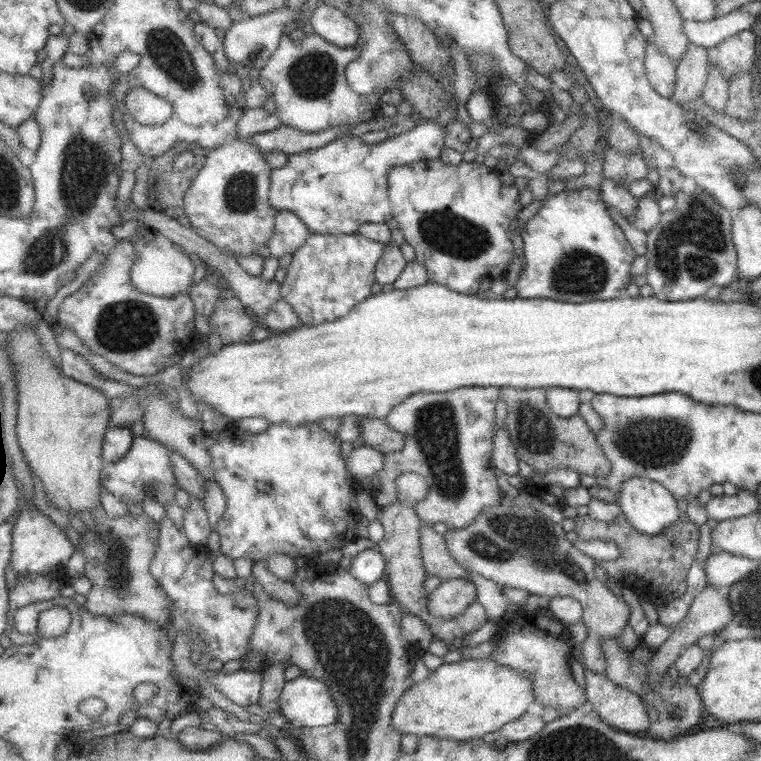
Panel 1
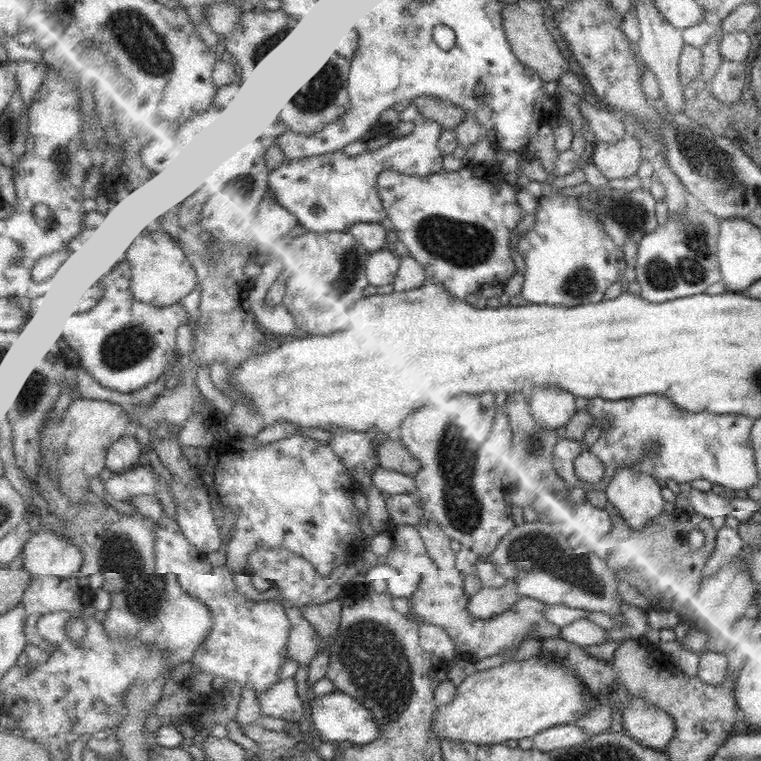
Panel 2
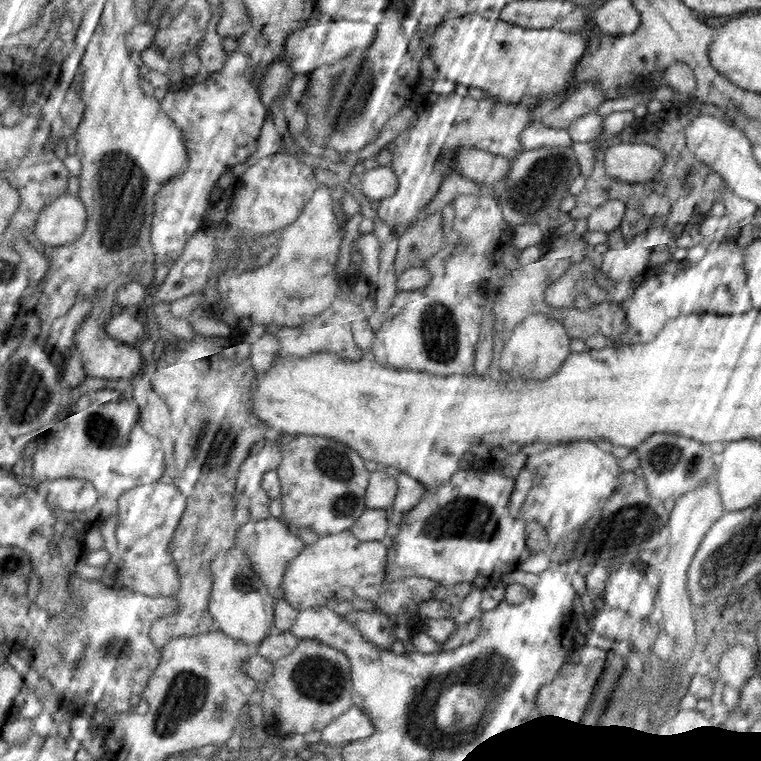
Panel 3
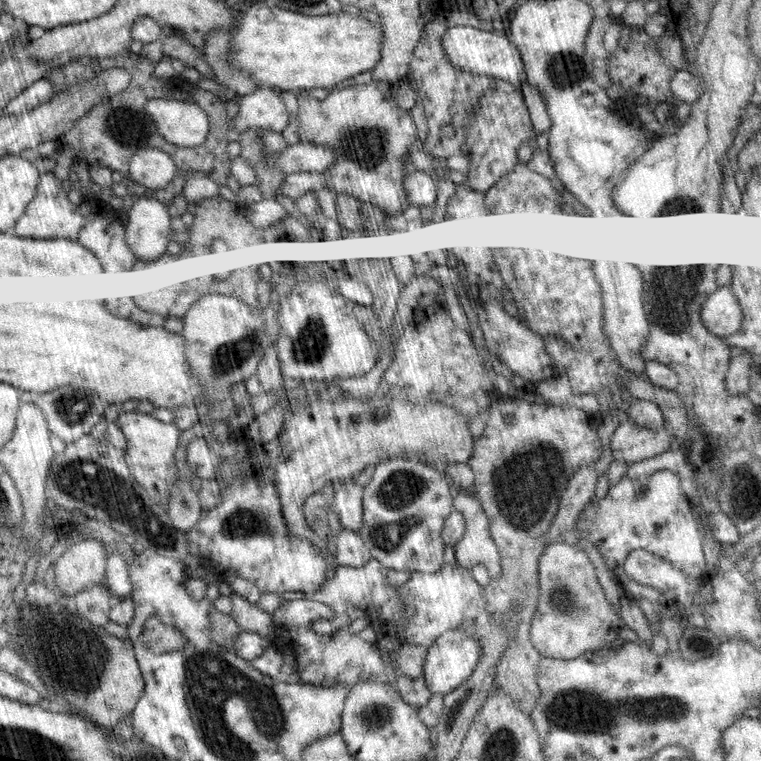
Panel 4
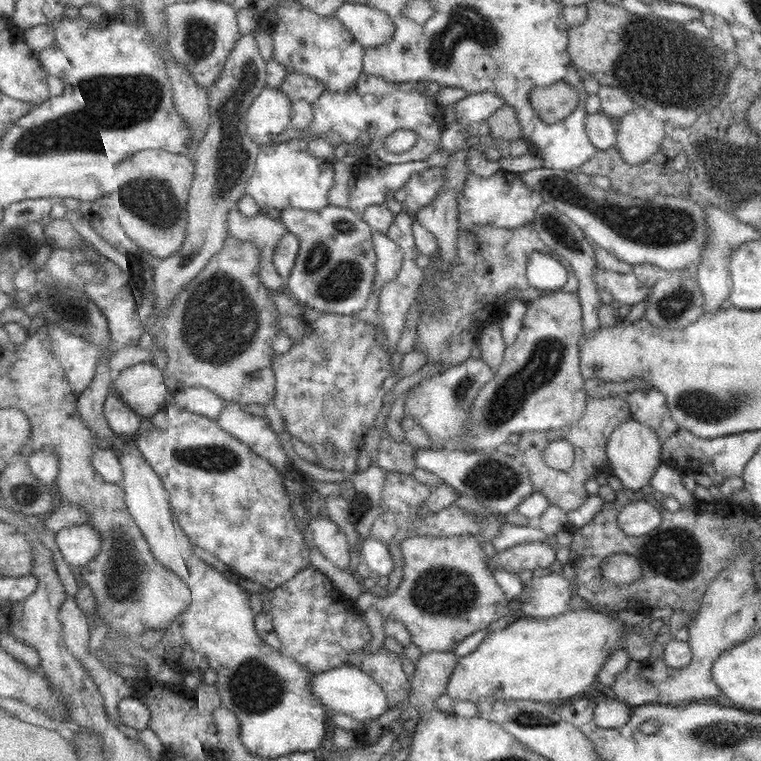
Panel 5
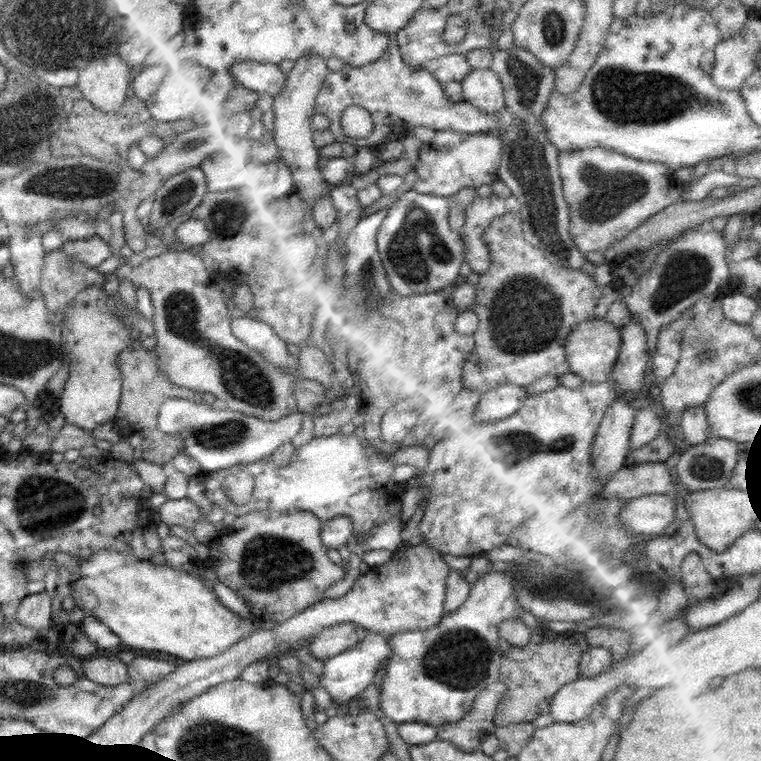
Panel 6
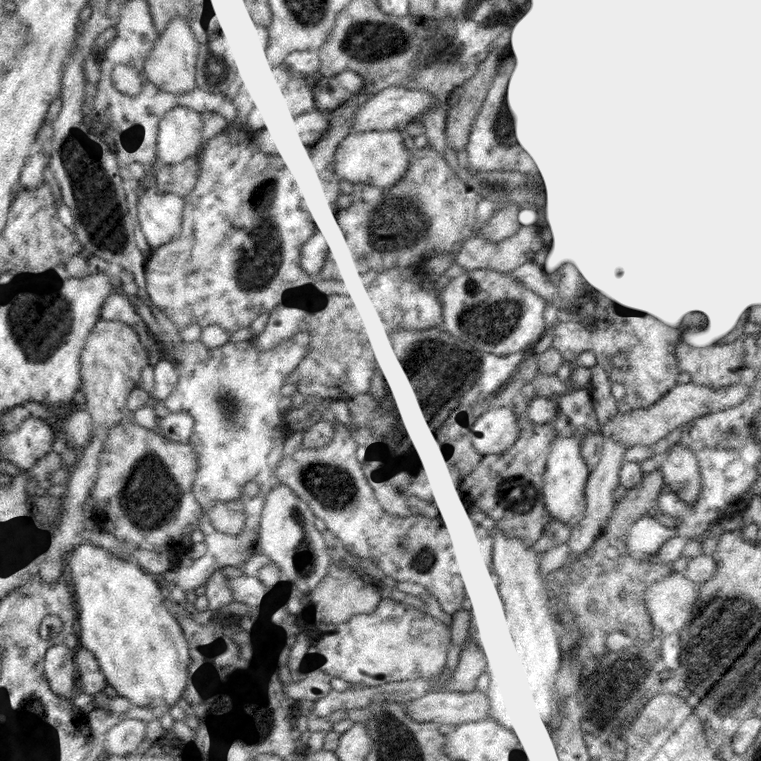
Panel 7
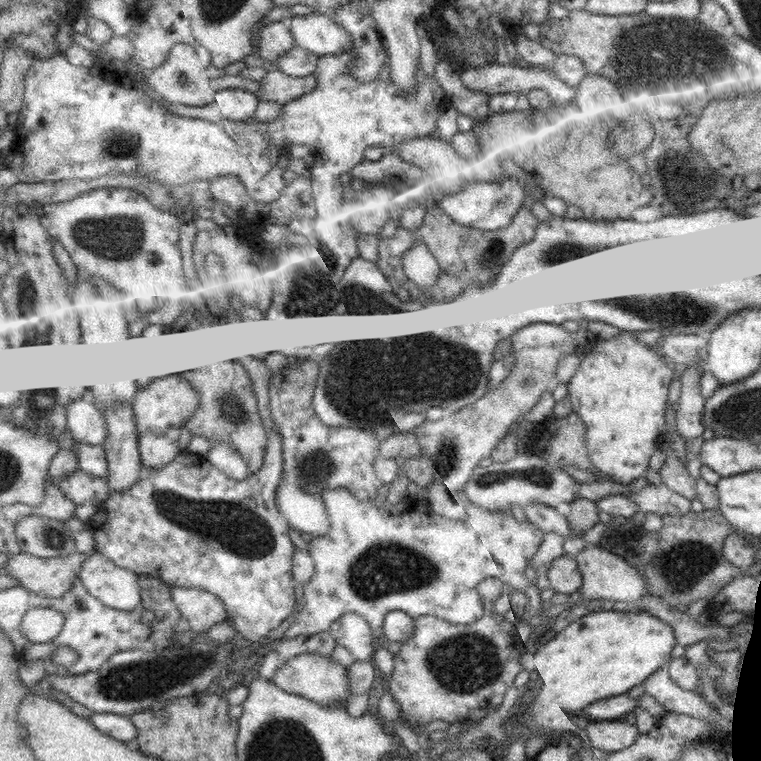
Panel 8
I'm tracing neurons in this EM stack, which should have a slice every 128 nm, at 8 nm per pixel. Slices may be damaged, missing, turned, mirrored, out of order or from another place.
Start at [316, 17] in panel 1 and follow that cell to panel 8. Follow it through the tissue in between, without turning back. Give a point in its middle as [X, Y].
[320, 34]

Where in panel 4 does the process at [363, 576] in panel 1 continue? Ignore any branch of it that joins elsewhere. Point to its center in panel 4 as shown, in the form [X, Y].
[419, 190]

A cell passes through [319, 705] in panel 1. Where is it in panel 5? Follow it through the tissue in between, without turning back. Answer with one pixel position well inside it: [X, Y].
[351, 691]

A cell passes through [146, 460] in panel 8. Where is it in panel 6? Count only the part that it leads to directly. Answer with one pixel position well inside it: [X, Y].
[590, 347]

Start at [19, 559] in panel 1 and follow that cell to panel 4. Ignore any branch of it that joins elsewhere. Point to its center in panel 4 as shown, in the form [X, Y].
[721, 314]

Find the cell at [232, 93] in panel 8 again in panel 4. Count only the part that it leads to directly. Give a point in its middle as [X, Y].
[450, 657]

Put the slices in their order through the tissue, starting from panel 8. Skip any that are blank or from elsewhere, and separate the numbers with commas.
8, 7, 6, 5, 4, 3, 2, 1

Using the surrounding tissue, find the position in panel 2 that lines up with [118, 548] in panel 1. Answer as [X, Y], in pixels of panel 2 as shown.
[121, 561]

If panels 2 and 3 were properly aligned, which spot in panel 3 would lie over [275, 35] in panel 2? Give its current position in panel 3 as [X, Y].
[314, 703]

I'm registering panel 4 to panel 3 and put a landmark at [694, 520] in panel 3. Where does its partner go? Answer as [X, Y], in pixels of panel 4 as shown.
[33, 472]

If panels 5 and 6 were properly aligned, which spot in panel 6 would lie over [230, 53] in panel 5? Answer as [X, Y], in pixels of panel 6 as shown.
[528, 41]

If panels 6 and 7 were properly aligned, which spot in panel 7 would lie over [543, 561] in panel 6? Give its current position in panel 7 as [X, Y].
[129, 221]

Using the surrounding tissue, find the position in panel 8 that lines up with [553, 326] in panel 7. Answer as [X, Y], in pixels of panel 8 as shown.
[315, 211]

